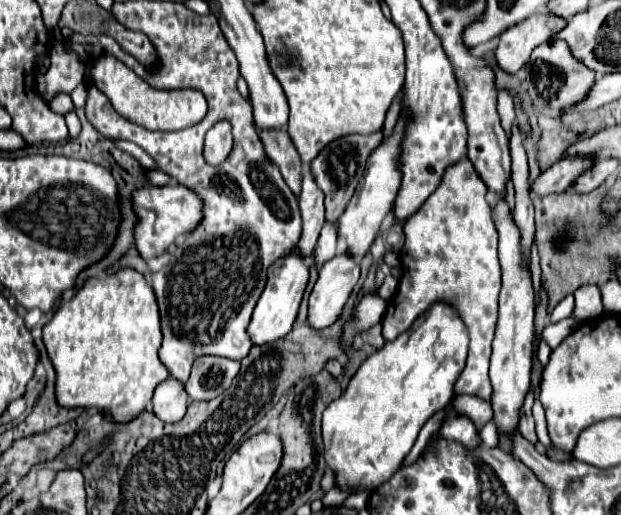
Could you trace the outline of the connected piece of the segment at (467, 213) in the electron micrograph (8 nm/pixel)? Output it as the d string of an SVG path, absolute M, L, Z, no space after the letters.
M461 158L459 162L445 168L437 190L427 198L421 210L403 224L403 232L405 232L405 246L401 250L403 274L399 278L397 294L393 296L393 300L389 302L385 310L381 326L383 326L383 338L391 342L399 334L409 330L411 324L417 320L417 316L429 310L435 302L445 302L453 306L459 318L465 322L469 330L469 338L471 338L467 364L455 382L455 394L471 394L471 396L491 402L489 365L491 342L493 342L495 324L497 324L497 298L499 298L497 292L501 290L501 268L499 268L499 258L497 258L497 230L491 218L491 206L487 204L485 194L487 194L487 188L483 180L477 176L469 158Z

